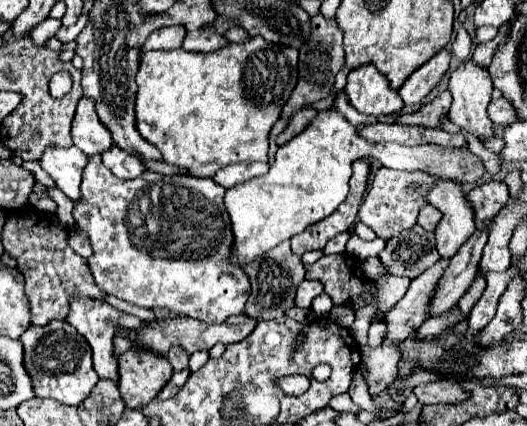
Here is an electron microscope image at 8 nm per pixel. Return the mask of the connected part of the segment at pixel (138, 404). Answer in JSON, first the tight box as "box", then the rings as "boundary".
{"box":[119,349,173,409],"boundary":[[[129,349],[119,357],[119,393],[129,409],[143,409],[173,375],[173,367],[165,357]]]}

